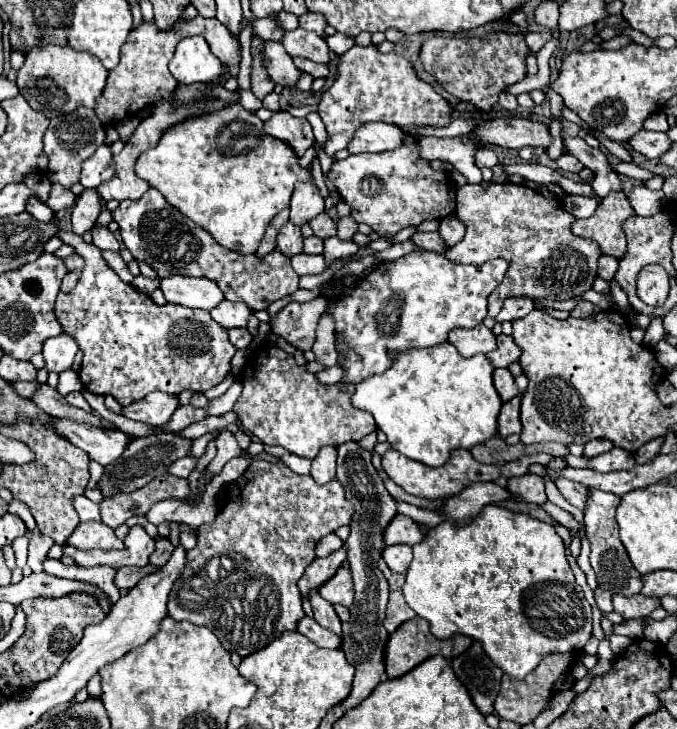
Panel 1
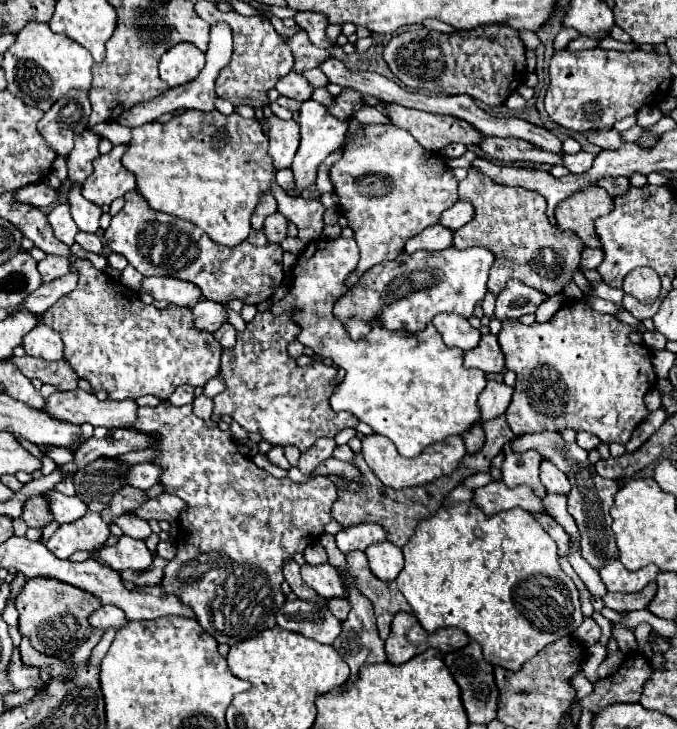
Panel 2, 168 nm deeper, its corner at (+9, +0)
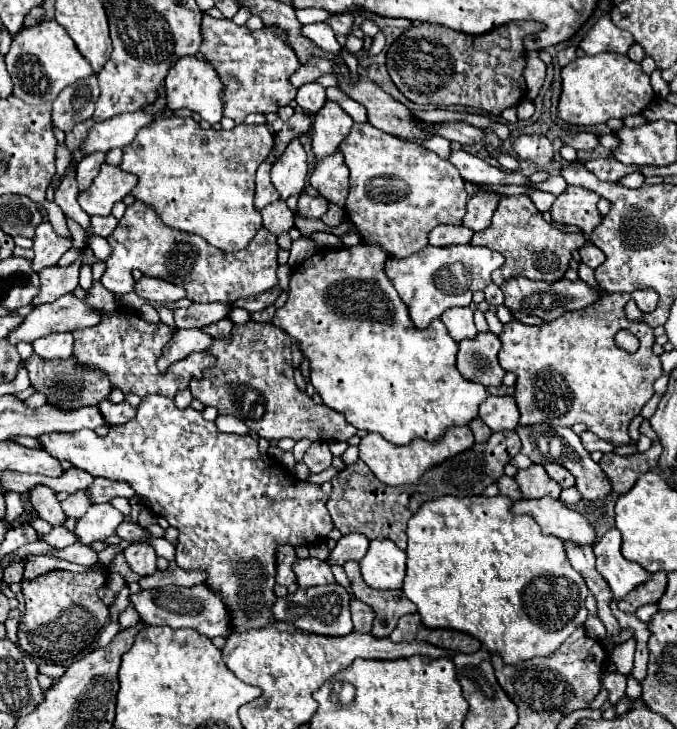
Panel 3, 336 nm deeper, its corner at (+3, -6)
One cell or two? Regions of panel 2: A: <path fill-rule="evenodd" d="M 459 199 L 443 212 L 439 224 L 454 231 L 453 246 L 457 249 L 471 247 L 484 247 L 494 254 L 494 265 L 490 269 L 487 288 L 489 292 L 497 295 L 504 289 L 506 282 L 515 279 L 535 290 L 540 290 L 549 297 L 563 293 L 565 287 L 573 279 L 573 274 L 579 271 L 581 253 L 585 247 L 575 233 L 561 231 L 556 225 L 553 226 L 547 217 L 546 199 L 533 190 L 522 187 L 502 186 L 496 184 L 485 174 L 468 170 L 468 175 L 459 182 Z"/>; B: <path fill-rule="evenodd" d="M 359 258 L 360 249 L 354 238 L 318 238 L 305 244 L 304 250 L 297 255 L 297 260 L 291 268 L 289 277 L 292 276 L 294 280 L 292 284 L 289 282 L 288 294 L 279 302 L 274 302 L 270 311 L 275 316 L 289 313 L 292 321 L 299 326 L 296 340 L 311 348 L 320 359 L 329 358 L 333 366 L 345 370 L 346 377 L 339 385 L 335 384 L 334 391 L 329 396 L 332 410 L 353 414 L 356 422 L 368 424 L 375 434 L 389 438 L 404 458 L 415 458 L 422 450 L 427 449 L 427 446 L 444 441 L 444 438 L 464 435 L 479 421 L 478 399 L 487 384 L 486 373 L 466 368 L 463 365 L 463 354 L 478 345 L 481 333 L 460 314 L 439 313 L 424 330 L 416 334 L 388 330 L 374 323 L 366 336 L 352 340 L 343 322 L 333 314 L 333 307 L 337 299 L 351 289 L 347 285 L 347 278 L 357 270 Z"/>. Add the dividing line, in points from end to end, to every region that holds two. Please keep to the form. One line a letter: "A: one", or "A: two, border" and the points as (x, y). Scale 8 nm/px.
A: two, border (460, 198), (466, 198), (473, 206), (474, 212), (473, 216), (465, 224), (454, 231)
B: two, border (432, 321), (435, 329), (447, 345), (457, 346), (463, 351)

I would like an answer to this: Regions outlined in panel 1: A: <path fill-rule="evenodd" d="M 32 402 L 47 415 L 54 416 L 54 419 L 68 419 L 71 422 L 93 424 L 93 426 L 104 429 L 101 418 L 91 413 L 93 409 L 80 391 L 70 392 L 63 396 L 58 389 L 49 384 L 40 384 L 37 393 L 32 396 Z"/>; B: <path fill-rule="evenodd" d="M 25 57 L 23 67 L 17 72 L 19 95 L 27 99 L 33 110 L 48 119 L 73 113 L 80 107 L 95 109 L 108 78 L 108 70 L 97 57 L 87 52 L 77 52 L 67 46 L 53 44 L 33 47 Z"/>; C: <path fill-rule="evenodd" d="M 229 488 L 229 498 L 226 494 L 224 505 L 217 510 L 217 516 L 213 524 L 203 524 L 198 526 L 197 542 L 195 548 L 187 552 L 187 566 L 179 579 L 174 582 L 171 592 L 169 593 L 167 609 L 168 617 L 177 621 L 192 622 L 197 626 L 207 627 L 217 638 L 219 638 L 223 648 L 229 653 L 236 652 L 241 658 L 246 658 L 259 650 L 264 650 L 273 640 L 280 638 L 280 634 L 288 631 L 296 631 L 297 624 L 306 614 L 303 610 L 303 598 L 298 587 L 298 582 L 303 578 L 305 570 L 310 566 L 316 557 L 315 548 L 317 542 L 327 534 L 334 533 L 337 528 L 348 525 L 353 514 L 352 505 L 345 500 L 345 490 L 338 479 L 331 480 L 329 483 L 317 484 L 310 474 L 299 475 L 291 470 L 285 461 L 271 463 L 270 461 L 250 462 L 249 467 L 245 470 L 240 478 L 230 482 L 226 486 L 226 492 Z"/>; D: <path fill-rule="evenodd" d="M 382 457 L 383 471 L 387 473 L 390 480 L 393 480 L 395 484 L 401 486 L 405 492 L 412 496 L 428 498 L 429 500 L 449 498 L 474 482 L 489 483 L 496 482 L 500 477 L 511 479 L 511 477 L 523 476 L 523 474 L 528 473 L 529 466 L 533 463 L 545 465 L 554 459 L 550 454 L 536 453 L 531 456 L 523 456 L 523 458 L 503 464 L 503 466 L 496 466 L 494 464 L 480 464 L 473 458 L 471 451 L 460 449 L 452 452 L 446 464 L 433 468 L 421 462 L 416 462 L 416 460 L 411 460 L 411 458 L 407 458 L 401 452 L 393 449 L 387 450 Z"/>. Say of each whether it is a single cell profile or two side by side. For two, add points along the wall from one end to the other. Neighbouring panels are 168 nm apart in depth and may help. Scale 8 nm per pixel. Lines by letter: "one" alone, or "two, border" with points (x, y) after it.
A: two, border (66, 396), (64, 399), (68, 403), (90, 413)
B: one
C: one
D: one

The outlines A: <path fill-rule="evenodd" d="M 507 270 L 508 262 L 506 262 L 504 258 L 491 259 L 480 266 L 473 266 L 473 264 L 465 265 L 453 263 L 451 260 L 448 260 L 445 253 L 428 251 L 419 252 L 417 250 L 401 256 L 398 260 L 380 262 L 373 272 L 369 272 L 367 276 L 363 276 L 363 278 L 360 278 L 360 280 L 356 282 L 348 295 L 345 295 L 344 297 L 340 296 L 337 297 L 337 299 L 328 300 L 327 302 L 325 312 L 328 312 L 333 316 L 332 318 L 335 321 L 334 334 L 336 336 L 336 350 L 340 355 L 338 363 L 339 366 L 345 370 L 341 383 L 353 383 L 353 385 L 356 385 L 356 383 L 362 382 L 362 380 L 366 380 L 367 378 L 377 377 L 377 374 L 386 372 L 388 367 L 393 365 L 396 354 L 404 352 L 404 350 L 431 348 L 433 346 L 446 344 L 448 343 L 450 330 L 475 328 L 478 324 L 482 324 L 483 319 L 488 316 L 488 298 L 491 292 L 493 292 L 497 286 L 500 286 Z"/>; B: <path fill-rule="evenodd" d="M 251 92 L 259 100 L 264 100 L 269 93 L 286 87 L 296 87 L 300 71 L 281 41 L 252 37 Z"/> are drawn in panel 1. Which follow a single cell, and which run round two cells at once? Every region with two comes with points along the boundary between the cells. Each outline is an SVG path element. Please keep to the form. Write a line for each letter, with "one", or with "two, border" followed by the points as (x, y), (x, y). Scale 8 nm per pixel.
A: one
B: two, border (263, 39), (261, 62), (268, 78), (277, 87)

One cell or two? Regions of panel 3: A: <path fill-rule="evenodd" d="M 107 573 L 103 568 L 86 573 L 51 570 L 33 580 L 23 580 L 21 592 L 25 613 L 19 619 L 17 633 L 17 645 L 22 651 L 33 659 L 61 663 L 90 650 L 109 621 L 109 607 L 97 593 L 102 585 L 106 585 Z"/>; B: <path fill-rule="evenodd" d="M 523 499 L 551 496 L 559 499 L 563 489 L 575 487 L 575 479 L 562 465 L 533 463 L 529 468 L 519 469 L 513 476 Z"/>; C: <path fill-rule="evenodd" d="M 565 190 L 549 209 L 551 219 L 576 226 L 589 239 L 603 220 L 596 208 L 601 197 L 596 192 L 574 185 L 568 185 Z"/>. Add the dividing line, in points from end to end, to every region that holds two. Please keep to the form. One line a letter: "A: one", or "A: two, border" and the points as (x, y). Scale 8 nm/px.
A: one
B: two, border (544, 465), (546, 474), (562, 489)
C: one

